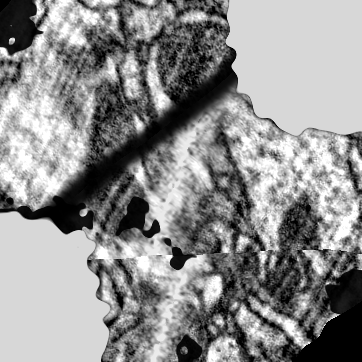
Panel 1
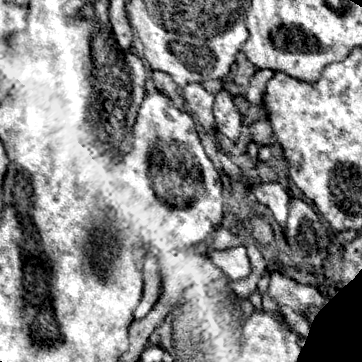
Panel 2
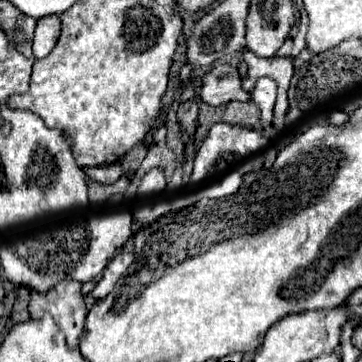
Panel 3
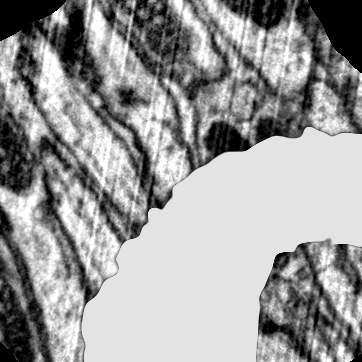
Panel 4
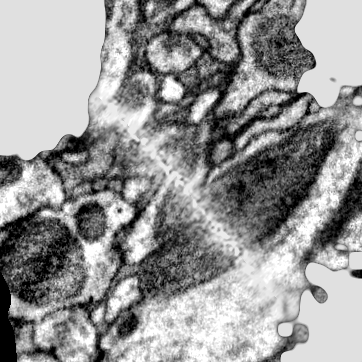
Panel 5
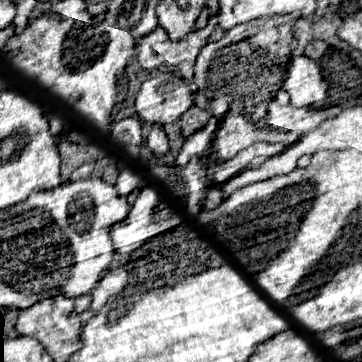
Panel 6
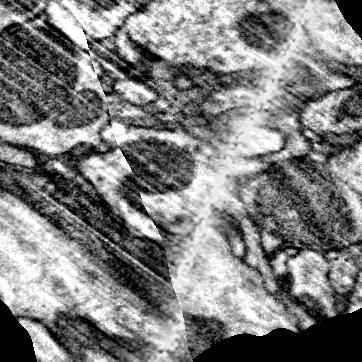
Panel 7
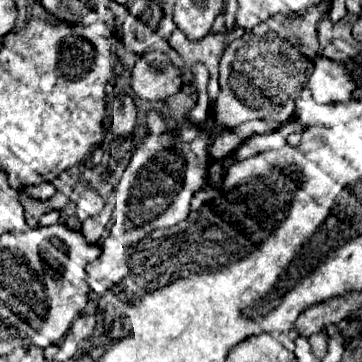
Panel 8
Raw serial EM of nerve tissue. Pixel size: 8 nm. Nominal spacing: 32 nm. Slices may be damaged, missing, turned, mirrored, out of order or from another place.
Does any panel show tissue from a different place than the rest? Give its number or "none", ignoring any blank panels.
4

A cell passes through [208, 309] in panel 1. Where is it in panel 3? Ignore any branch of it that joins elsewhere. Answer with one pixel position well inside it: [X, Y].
[264, 94]

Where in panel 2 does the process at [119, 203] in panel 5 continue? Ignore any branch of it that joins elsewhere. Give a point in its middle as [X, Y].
[189, 6]

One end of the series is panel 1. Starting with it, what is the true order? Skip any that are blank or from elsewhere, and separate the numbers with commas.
1, 2, 7, 3, 8, 6, 5

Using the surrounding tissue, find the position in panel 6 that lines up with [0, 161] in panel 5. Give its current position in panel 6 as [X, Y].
[2, 138]

